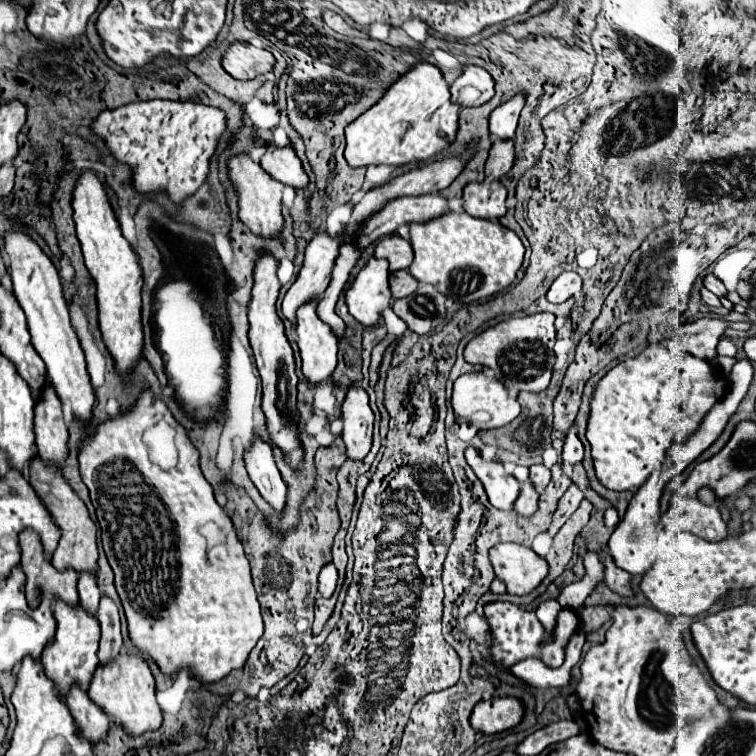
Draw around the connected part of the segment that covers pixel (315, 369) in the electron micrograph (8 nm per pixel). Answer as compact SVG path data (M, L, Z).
M306 303L298 311L298 347L302 357L302 373L310 385L318 385L332 377L338 365L338 339L330 327L316 315L316 303Z

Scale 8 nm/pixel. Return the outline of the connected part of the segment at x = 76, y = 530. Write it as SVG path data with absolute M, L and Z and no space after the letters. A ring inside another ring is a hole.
M36 457L36 463L32 463L30 469L30 485L34 487L34 491L38 493L40 501L46 505L46 509L50 511L54 523L60 527L62 537L60 543L52 555L52 565L58 571L64 569L74 569L76 573L92 573L96 575L98 571L98 547L96 547L96 525L88 515L86 505L78 499L78 495L72 491L72 487L62 479L62 475L50 467L44 467L44 463L40 461L40 457Z

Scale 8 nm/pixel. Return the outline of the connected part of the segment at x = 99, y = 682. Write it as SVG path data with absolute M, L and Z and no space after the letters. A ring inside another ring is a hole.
M124 653L124 659L116 659L116 663L108 663L108 667L98 665L88 689L88 697L130 737L156 731L162 725L162 711L156 703L156 683L144 657Z

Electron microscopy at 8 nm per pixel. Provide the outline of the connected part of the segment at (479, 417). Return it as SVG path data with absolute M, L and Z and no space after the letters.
M468 373L460 375L454 381L454 393L452 393L452 407L456 417L462 423L470 423L480 431L496 429L508 425L508 421L514 421L520 415L520 403L512 399L506 391L506 387L500 381L490 381L482 373Z

